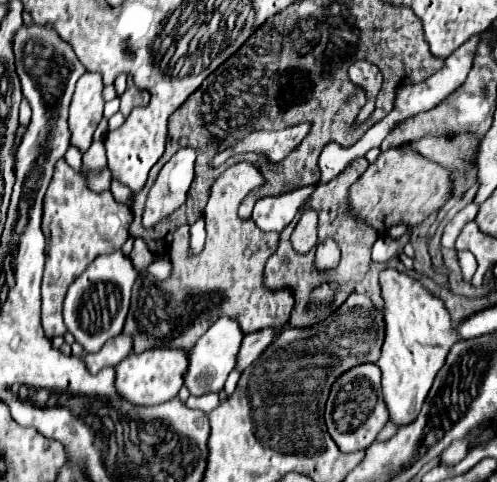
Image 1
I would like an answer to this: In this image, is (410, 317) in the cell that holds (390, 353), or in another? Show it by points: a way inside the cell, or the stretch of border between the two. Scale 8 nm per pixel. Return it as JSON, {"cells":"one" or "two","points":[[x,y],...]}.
{"cells":"one","points":[[394,326]]}

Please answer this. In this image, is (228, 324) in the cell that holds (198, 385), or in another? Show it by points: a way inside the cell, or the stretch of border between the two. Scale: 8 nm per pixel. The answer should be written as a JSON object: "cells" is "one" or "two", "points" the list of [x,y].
{"cells":"one","points":[[211,354]]}

